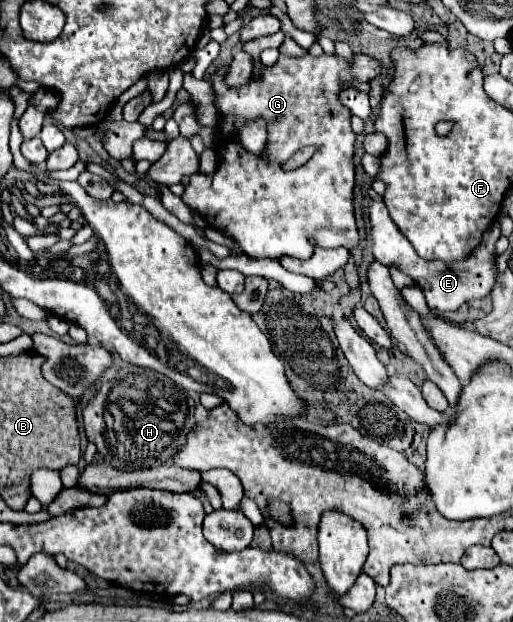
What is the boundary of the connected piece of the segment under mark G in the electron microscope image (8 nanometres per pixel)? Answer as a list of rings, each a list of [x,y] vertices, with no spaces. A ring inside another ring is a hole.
[[[357,52],[351,56],[351,62],[341,58],[339,54],[303,54],[303,56],[287,56],[281,54],[273,66],[261,66],[259,76],[251,76],[251,80],[239,88],[233,88],[225,82],[229,74],[229,66],[219,66],[215,74],[209,78],[215,94],[215,106],[219,110],[217,124],[217,168],[213,174],[193,174],[183,192],[183,202],[197,212],[211,228],[223,232],[233,238],[241,250],[251,258],[281,258],[295,256],[301,260],[311,258],[315,246],[321,248],[347,248],[355,250],[359,246],[359,228],[355,220],[353,206],[353,188],[355,188],[355,134],[351,130],[351,112],[341,106],[339,94],[345,90],[345,82],[371,82],[381,74],[381,60]],[[253,120],[263,120],[267,126],[267,144],[261,154],[253,154],[245,150],[239,140],[239,132]],[[315,144],[319,150],[299,168],[285,170],[283,164],[301,148]],[[309,240],[315,240],[315,246]]]

